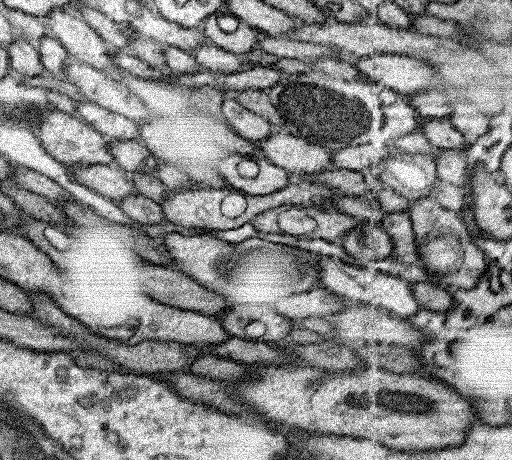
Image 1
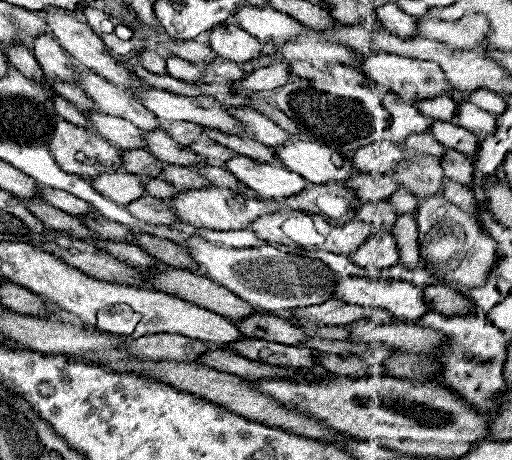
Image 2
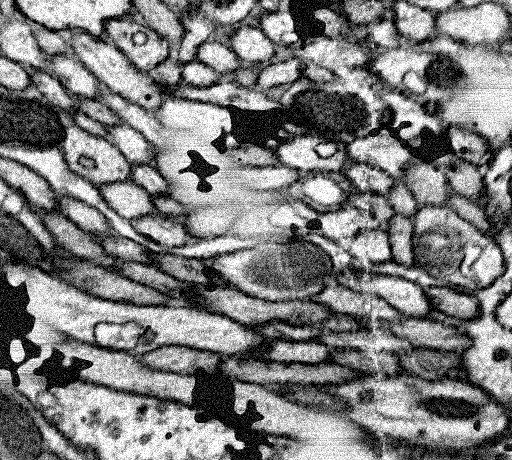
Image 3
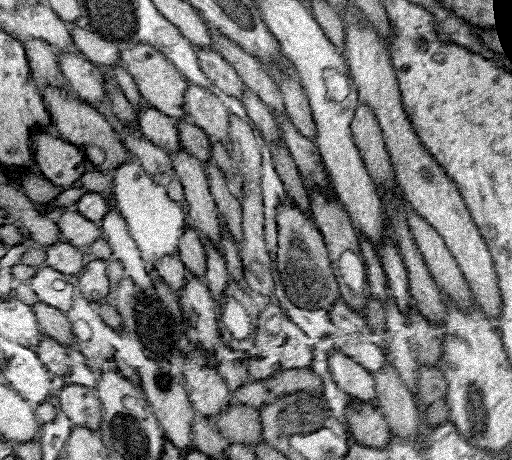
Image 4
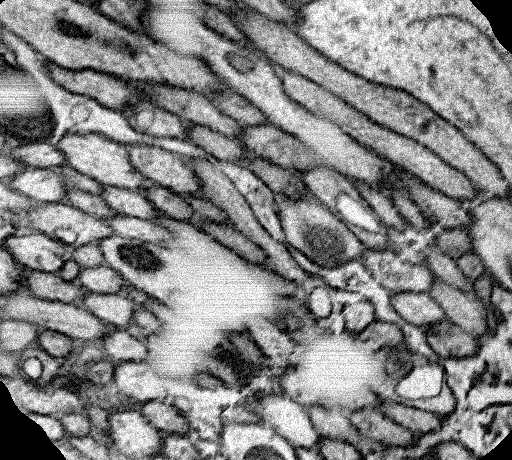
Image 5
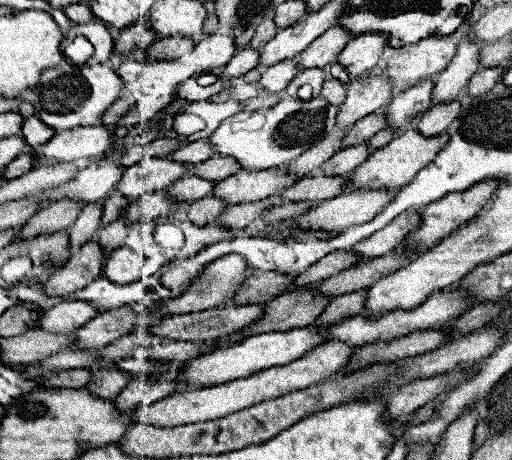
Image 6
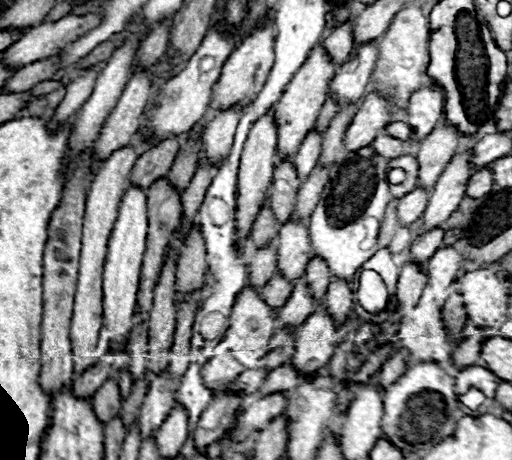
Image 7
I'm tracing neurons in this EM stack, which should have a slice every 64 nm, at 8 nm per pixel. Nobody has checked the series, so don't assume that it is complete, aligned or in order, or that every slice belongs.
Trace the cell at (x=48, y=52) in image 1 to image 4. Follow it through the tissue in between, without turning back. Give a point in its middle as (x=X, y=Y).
(x=88, y=82)

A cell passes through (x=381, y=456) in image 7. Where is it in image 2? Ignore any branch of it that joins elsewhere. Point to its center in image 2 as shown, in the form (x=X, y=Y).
(x=443, y=107)

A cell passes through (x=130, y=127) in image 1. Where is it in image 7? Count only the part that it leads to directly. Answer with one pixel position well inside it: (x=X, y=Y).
(x=307, y=155)

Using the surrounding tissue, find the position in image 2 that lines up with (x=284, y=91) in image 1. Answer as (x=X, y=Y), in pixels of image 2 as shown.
(x=284, y=92)

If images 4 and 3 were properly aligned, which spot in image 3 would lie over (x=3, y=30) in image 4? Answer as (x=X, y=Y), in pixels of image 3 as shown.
(x=30, y=13)

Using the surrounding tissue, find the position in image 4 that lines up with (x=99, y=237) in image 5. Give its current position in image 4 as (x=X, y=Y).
(x=125, y=167)

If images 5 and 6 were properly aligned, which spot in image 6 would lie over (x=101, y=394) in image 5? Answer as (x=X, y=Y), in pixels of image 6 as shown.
(x=231, y=11)

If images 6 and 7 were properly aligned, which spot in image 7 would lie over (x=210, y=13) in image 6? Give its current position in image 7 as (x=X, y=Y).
(x=488, y=261)

